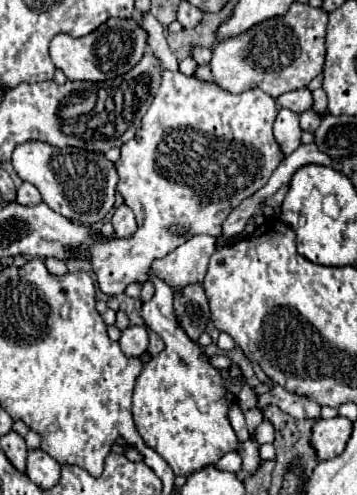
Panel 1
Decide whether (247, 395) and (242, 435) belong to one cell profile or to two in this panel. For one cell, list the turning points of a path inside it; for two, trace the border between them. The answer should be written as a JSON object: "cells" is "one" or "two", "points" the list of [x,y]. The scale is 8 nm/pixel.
{"cells":"two","points":[[235,399],[236,402],[239,404],[239,407],[244,412]]}

